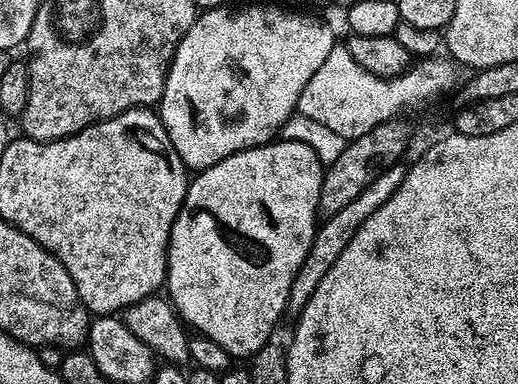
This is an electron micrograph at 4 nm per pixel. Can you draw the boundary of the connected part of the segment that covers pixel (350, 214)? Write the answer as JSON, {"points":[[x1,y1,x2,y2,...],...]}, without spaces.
{"points":[[397,163,387,167,374,178,372,185,368,185,368,189,364,189,364,193,360,193,360,197,348,201,348,205,344,205,344,209,329,212,321,220,320,226,314,233,312,249,308,249,308,257,304,257,304,265,300,265,300,269,292,281,288,304,291,312,301,312,302,308,309,304,312,293,316,293,318,286,324,282,328,269,332,269,336,265,336,261,342,258,342,254,348,250,352,237,358,235,358,230,366,225,368,217,372,217,372,213,376,213,376,209,380,209,380,205,384,205,394,196,405,177,406,169,403,164]]}

